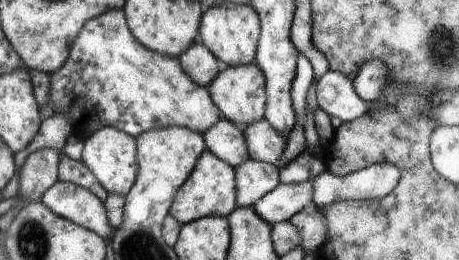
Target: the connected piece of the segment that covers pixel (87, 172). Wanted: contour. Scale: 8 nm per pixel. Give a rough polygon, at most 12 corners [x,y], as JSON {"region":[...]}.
{"region":[[61,152],[58,181],[75,183],[101,201],[108,191],[82,160]]}

